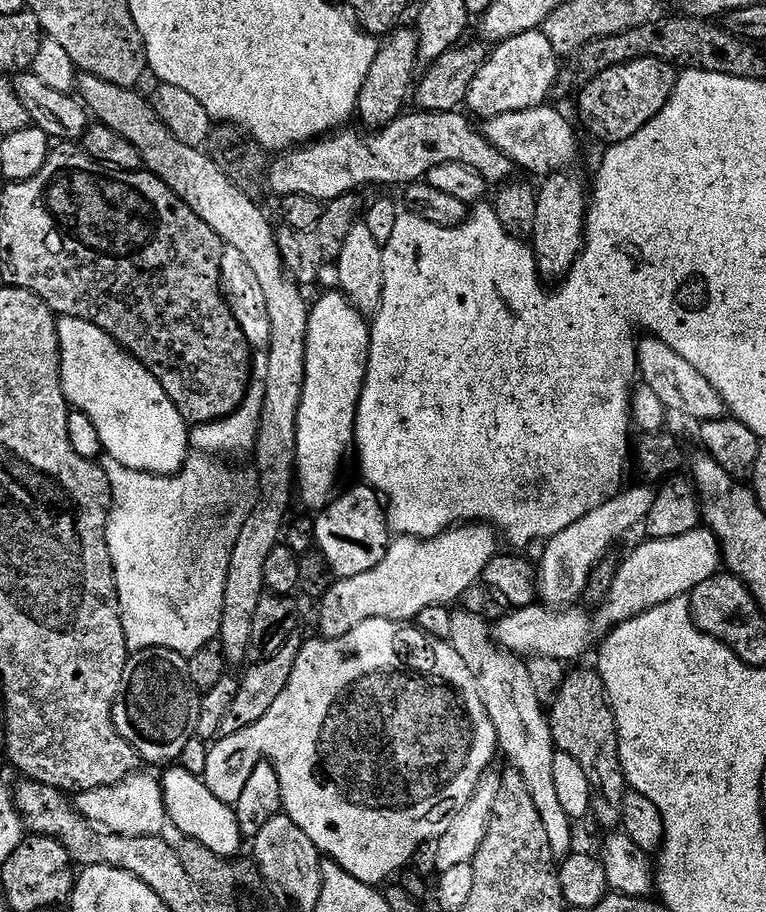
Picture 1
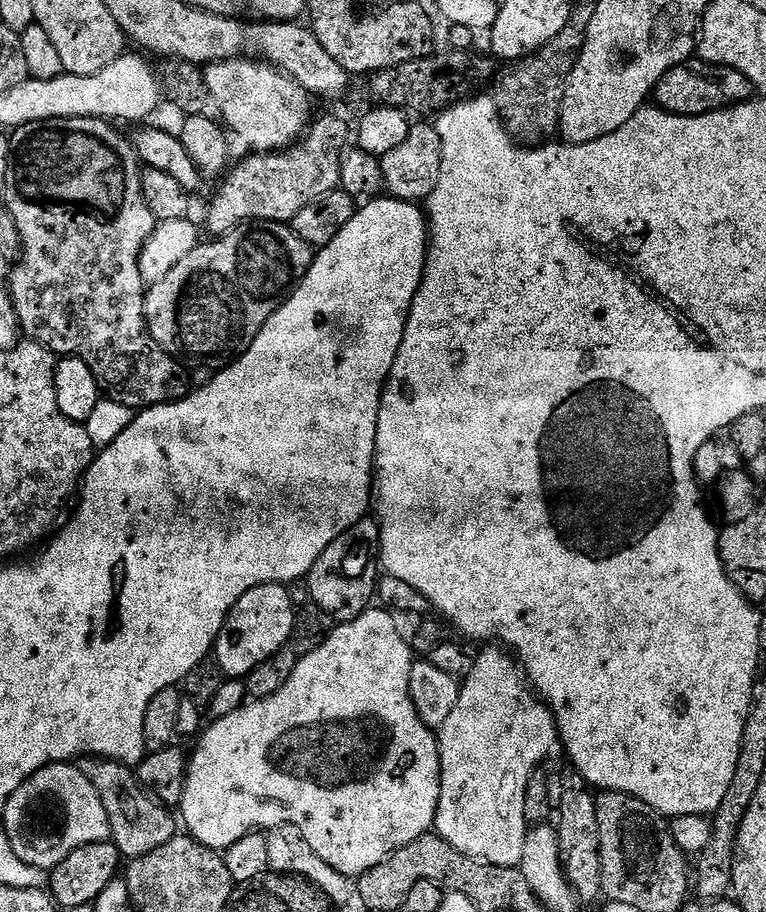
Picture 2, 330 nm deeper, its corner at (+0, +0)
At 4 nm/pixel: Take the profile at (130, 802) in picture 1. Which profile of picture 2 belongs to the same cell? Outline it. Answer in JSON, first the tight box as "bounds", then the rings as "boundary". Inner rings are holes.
{"bounds":[2,762,112,870],"boundary":[[[72,762],[47,764],[26,782],[22,782],[22,786],[18,786],[18,790],[14,790],[14,794],[6,802],[2,820],[3,831],[27,853],[28,863],[45,870],[51,870],[66,858],[70,858],[74,850],[91,844],[103,844],[112,835],[112,820],[106,814],[106,806],[102,804],[98,790],[92,785],[90,778],[86,778],[84,771]]]}

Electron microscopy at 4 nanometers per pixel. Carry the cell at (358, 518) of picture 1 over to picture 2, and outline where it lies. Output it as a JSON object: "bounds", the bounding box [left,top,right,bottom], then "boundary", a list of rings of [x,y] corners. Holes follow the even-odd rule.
{"bounds":[306,519,382,621],"boundary":[[[375,519],[359,520],[346,534],[334,538],[330,546],[318,558],[318,562],[306,577],[311,603],[326,610],[337,621],[355,620],[368,611],[378,592],[382,575],[380,561],[380,526]]]}

